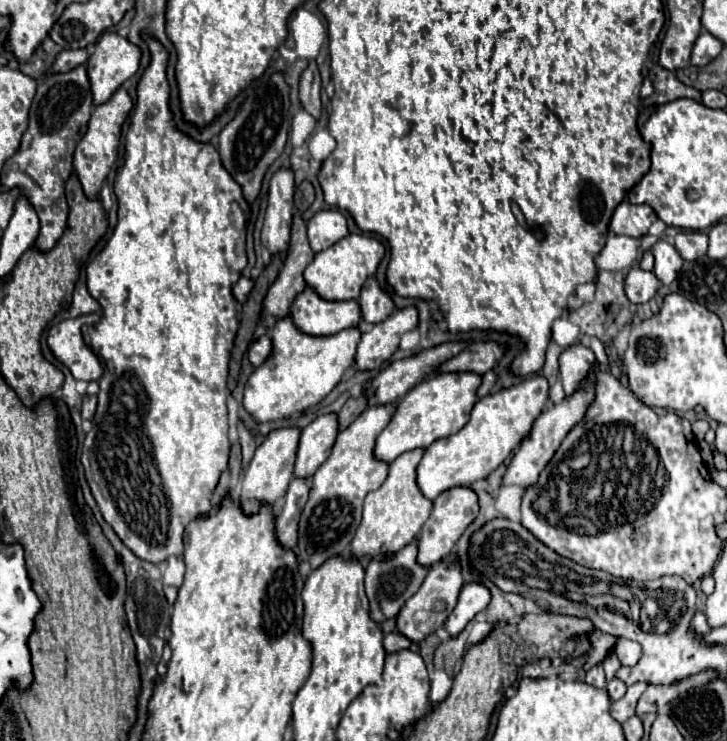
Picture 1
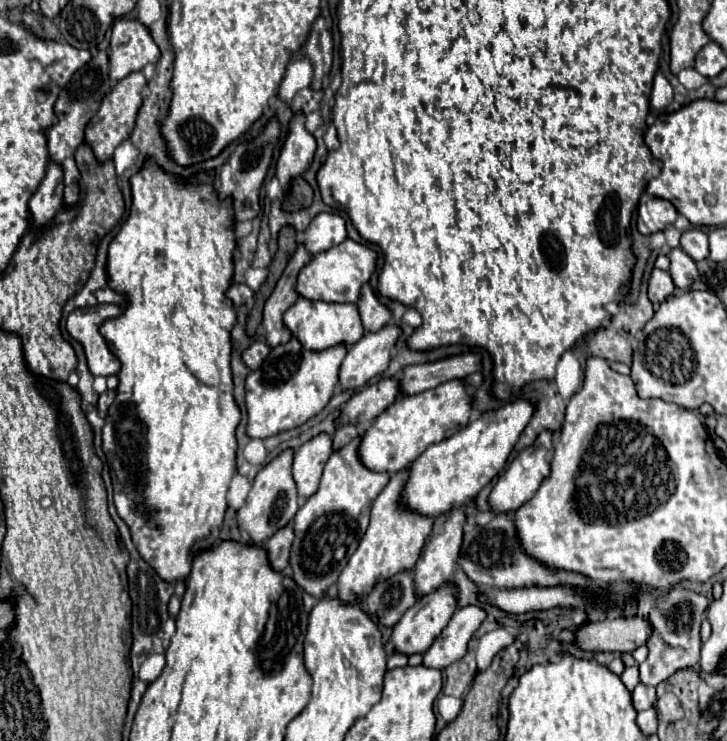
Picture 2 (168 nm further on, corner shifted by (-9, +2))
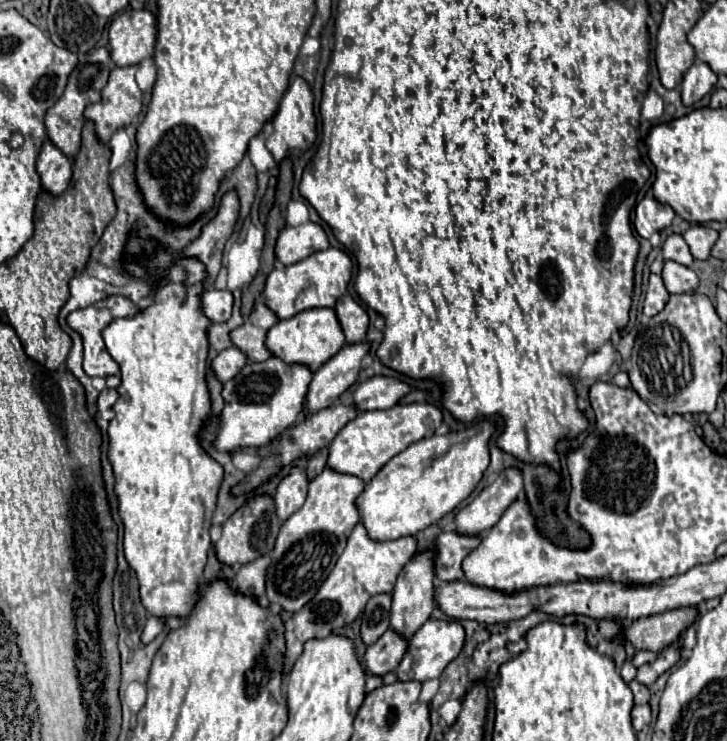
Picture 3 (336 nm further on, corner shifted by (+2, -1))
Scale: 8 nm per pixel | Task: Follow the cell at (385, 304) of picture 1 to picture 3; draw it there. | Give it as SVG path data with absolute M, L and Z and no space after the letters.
M349 293L343 295L341 299L337 299L335 313L337 313L337 319L343 327L347 343L365 341L365 335L369 329L369 317L367 317L365 309Z

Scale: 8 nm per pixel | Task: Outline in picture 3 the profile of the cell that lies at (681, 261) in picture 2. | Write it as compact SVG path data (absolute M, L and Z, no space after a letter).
M665 261L661 277L663 277L669 293L689 293L689 291L695 291L697 283L699 283L699 279L691 267L679 265L675 261Z

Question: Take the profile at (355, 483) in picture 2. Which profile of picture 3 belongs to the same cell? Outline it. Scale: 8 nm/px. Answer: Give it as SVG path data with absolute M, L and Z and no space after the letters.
M325 467L311 479L305 505L283 521L271 553L271 567L267 569L269 603L277 603L285 611L295 613L313 599L341 557L355 523L361 519L361 515L357 515L357 495L361 495L361 491L365 491L363 479L333 471L331 467Z

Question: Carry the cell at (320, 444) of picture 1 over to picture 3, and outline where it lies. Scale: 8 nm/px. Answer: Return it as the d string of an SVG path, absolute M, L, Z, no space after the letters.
M291 467L291 471L281 479L281 483L275 491L277 515L281 521L285 521L305 503L307 485L309 485L309 479L307 479L307 471L303 467Z

